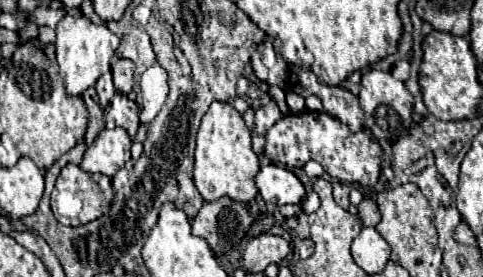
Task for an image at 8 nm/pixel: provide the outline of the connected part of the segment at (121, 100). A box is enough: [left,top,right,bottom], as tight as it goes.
[105,94,139,138]

